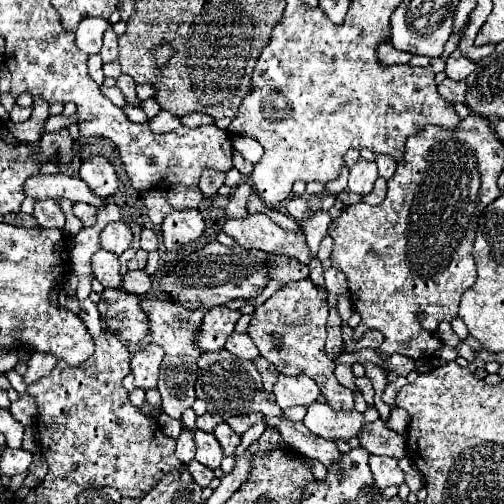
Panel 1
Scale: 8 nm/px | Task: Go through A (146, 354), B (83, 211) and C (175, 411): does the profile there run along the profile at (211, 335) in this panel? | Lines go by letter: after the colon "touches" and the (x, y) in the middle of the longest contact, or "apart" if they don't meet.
A: apart
B: apart
C: touches (199, 332)

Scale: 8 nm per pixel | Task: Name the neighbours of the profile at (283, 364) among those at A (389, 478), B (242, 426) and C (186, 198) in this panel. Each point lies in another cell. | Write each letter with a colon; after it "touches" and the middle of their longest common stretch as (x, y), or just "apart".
A: apart
B: apart
C: apart

